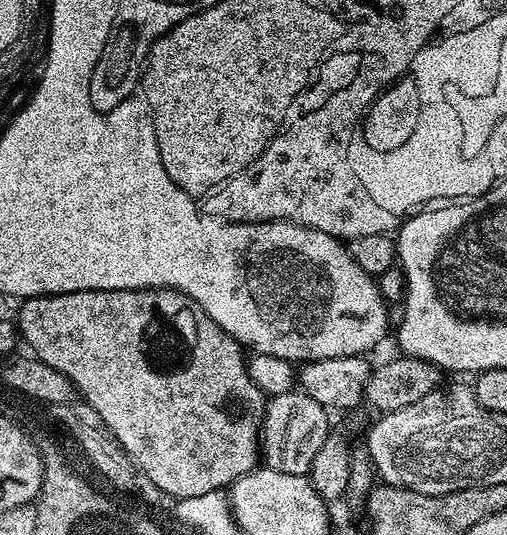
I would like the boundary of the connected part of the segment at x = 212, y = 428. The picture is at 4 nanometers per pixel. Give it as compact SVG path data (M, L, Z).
M148 287L145 291L74 291L60 295L39 295L36 299L26 300L19 308L17 316L19 334L24 344L28 343L30 354L45 365L65 373L76 392L99 414L98 422L127 451L127 456L139 466L147 469L146 474L164 496L172 495L175 501L189 497L201 497L203 493L213 493L230 488L242 475L256 470L261 459L261 426L265 396L262 389L254 383L247 373L245 351L238 341L229 337L221 325L217 325L185 293L170 291L168 287Z

